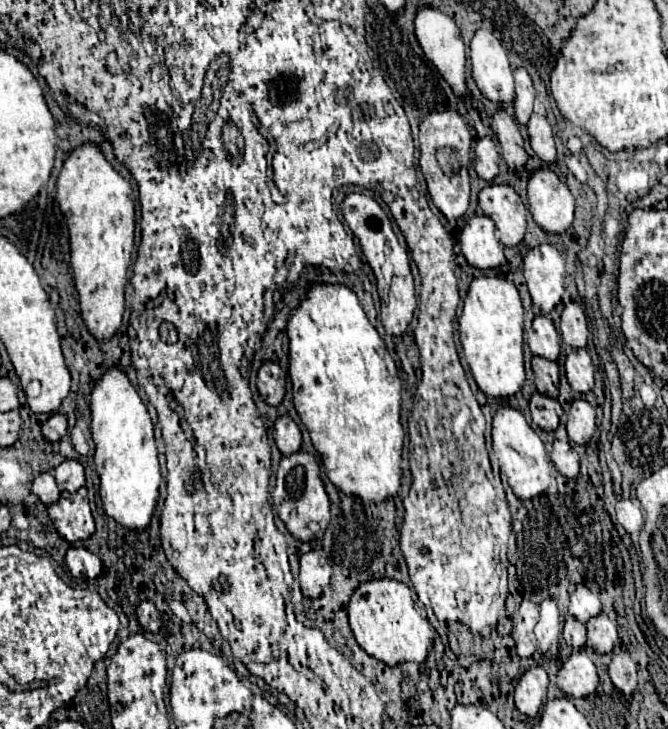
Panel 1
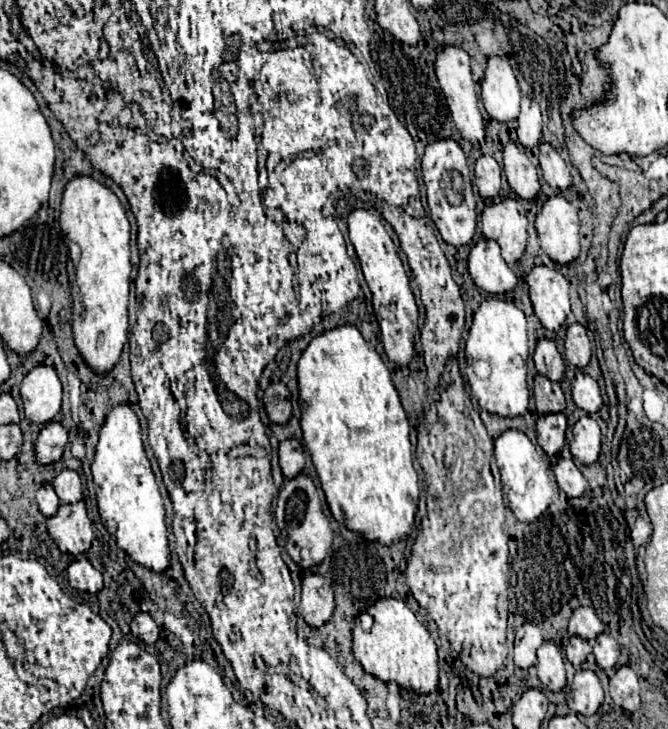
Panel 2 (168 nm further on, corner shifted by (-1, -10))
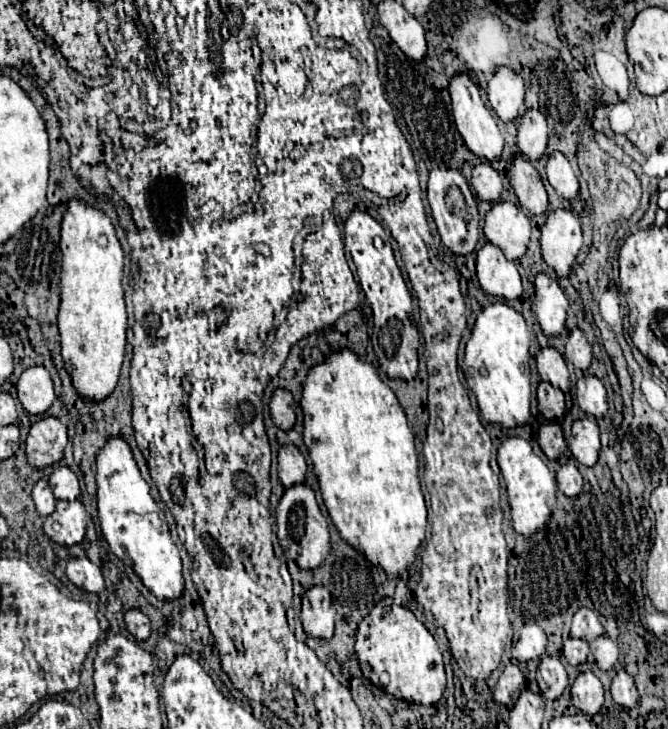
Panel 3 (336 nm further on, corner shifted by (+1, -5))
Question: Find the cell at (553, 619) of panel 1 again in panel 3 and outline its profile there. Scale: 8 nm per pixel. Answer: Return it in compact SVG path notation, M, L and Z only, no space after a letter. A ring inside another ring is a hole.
M543 655L537 667L537 683L541 689L541 695L547 699L557 699L567 687L567 673L559 657Z

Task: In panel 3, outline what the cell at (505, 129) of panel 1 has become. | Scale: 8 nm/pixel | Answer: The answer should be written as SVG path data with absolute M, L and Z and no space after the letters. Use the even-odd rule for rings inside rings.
M523 155L513 157L509 169L509 181L523 209L527 209L533 215L547 211L547 191L541 183L539 173Z

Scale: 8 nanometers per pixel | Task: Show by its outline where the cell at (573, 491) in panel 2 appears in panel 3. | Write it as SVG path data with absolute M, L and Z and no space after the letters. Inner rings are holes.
M571 463L561 465L557 471L557 487L559 491L563 491L567 497L575 497L581 493L583 489L583 477L579 473L579 469Z

